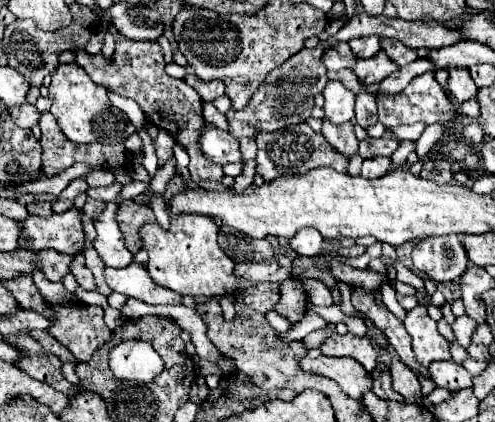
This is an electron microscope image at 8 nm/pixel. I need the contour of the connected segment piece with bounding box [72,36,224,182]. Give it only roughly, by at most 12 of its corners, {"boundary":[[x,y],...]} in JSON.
{"boundary":[[120,36],[112,58],[72,48],[96,84],[136,100],[190,156],[192,182],[223,178],[198,146],[202,100],[164,72],[158,42]]}

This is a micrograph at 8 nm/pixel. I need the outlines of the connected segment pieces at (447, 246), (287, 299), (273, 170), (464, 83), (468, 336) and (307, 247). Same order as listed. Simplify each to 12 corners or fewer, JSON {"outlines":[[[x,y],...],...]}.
{"outlines":[[[458,234],[424,238],[414,268],[434,282],[458,282],[468,254]],[[300,278],[280,284],[282,308],[290,326],[306,314],[306,292]],[[308,124],[260,132],[264,180],[330,166],[348,158]],[[464,66],[444,68],[448,92],[466,102],[478,94],[470,70]],[[464,314],[454,320],[452,330],[458,344],[466,348],[476,322]],[[304,228],[290,240],[290,248],[300,256],[316,256],[322,236]]]}

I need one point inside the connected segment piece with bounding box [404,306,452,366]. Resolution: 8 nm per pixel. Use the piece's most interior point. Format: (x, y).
(428, 344)

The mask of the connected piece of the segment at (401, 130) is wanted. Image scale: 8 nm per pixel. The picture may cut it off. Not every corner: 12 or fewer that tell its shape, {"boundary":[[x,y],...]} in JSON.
{"boundary":[[424,123],[400,125],[390,129],[395,138],[417,141]]}

